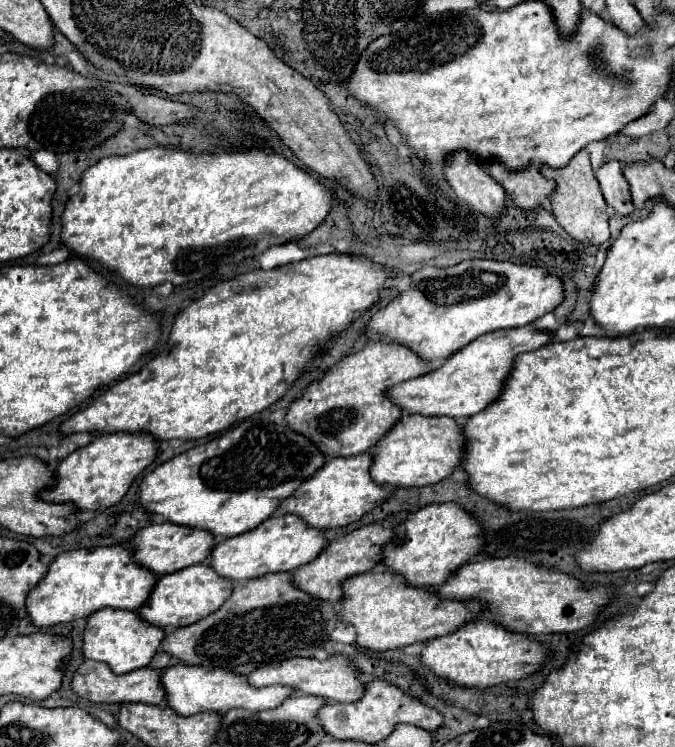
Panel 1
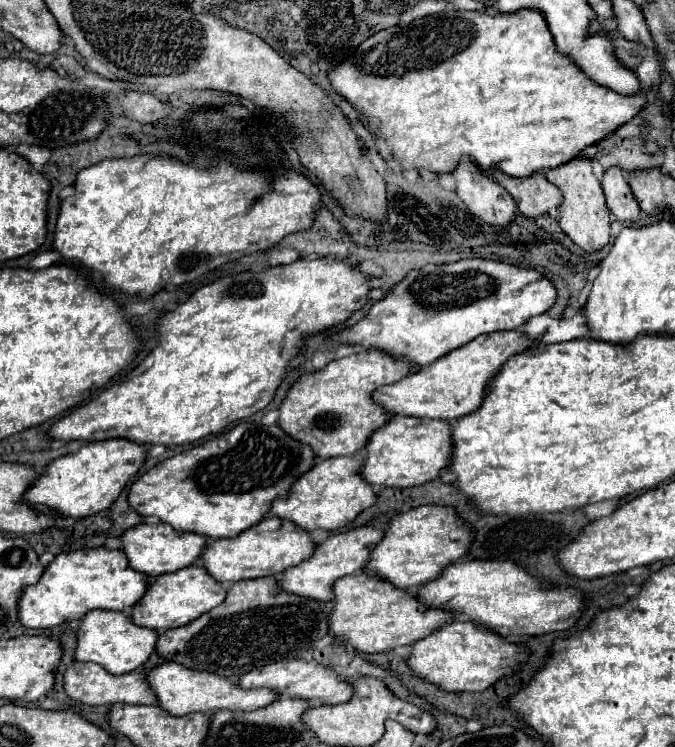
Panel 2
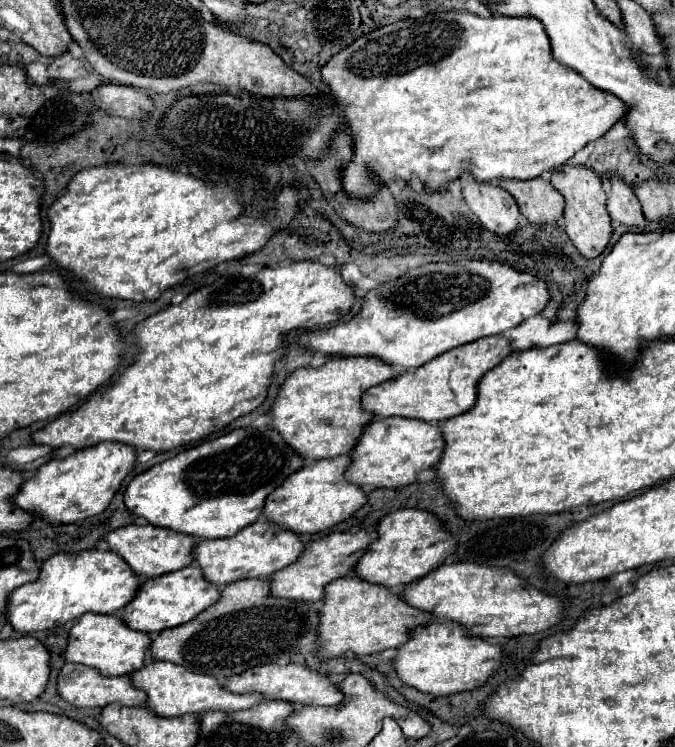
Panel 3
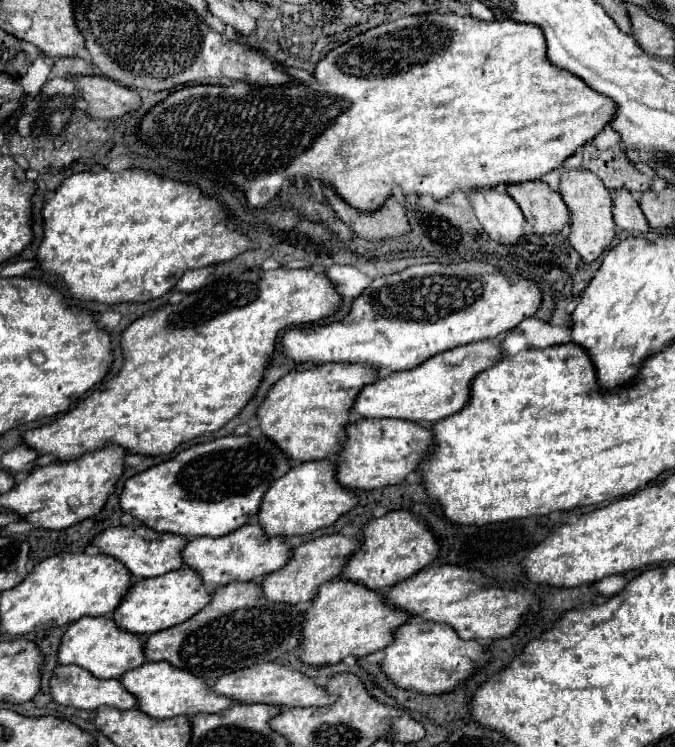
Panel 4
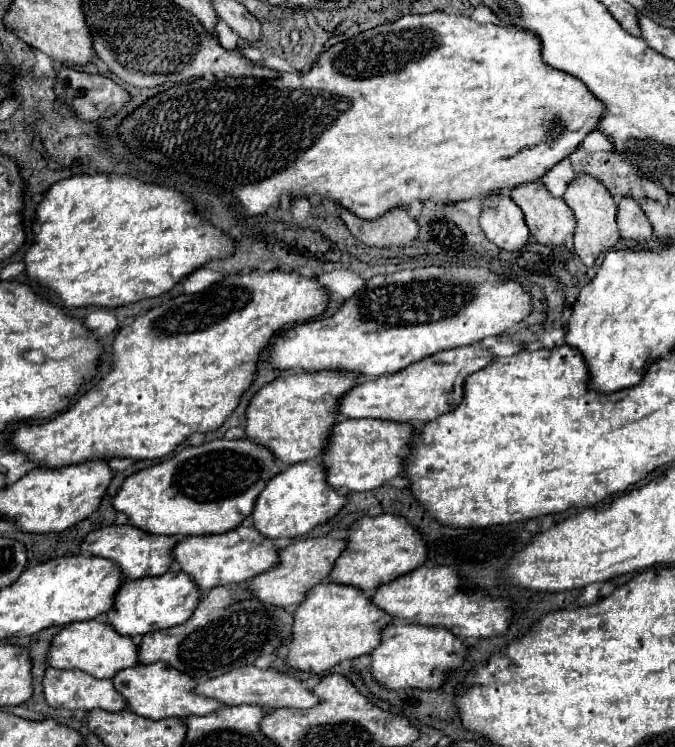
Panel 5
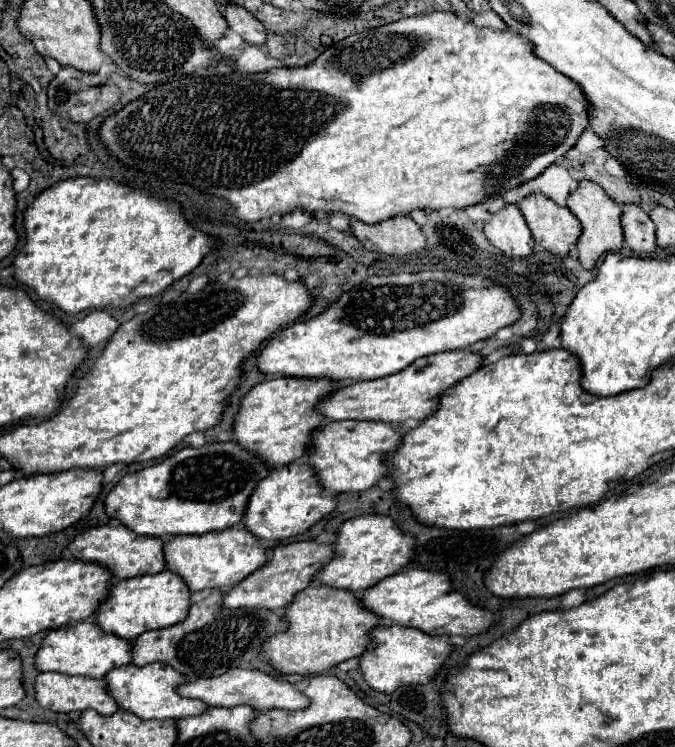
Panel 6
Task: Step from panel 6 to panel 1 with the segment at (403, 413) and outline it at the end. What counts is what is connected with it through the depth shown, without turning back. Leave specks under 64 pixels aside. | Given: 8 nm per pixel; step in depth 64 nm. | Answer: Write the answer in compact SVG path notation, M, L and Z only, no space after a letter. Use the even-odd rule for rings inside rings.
M534 324L482 334L480 338L452 354L438 370L390 388L388 396L392 396L392 400L408 414L470 418L482 412L502 394L504 382L508 380L510 370L514 366L514 358L518 354L542 348L548 342L550 334L538 330Z

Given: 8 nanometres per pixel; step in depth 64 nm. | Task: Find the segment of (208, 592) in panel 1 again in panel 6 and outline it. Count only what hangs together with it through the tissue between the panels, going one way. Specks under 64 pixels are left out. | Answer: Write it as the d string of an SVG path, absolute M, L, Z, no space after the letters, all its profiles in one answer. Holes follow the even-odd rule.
M162 570L158 574L128 578L114 584L110 588L108 600L98 608L96 622L102 630L132 640L146 630L168 628L182 622L188 616L188 608L190 608L190 590L182 580L182 576L178 576L172 570Z

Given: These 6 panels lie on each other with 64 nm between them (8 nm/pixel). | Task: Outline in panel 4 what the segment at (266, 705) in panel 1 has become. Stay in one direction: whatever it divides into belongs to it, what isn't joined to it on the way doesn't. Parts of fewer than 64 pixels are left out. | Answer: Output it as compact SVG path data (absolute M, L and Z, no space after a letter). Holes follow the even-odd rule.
M146 662L140 668L126 672L120 680L124 682L126 690L138 698L138 708L152 718L174 718L182 714L194 716L202 712L222 712L232 704L236 704L234 700L228 700L226 696L212 692L212 688L202 678L196 678L194 674L184 672L168 662Z

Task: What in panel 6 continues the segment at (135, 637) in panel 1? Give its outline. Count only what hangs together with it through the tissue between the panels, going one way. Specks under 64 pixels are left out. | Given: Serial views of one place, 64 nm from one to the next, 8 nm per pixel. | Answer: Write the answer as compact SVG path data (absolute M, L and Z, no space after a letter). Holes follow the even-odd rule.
M84 620L74 626L62 626L52 630L36 654L36 666L40 672L54 670L68 676L90 676L90 678L104 678L110 670L130 664L132 662L132 644L116 634L104 632L94 620Z

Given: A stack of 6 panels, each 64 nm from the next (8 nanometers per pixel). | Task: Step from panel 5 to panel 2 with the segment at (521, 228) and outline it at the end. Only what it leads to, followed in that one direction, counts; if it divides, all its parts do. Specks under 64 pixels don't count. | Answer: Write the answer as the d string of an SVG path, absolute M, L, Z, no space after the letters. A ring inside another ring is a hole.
M468 156L460 160L456 166L456 172L452 172L456 178L456 192L464 200L464 204L470 208L472 214L480 216L486 224L492 226L506 226L516 216L516 202L514 198L500 188L488 174L480 172Z

